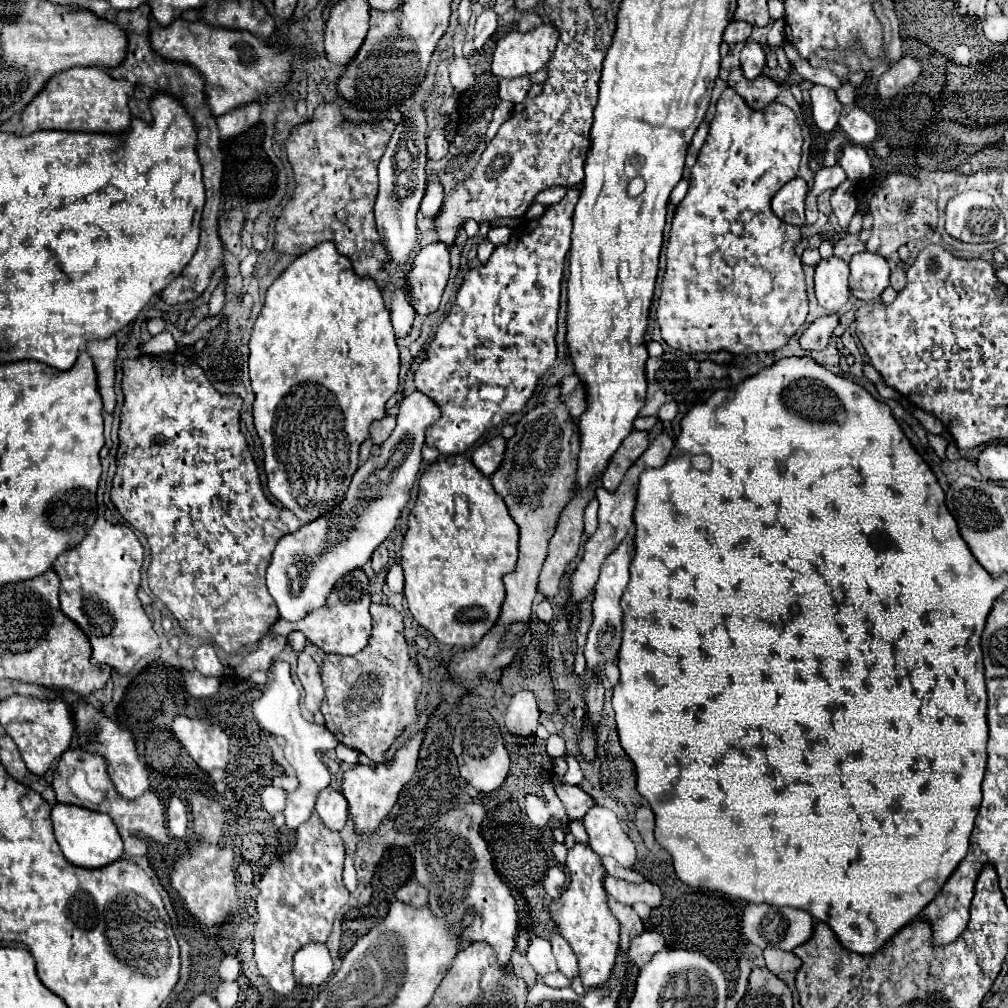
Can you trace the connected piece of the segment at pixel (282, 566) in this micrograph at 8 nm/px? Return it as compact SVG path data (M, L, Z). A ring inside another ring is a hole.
M414 391L404 397L396 429L386 443L382 443L378 451L372 451L368 461L358 467L340 507L278 541L266 573L266 585L282 619L298 621L310 611L322 607L340 577L354 569L362 569L370 561L374 549L390 535L400 511L410 499L410 489L422 463L420 449L426 439L426 429L438 417L440 409L424 393Z

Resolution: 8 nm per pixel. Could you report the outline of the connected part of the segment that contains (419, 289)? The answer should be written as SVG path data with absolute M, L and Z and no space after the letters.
M432 243L420 249L408 271L410 303L418 315L434 313L450 275L450 251L444 243Z

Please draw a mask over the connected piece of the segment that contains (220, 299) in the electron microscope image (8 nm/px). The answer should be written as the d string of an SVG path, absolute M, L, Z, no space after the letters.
M220 283L218 289L214 291L214 295L210 299L210 311L208 311L208 315L210 317L218 315L222 311L222 307L224 307L224 283Z

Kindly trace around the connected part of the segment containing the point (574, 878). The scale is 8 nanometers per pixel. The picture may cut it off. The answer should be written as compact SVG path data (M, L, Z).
M576 843L572 849L568 849L566 867L570 869L570 887L548 905L548 913L558 925L560 935L570 943L572 951L578 957L580 981L586 989L594 989L608 981L608 977L612 975L619 947L620 926L606 905L608 897L602 887L604 867L600 857L588 845Z

